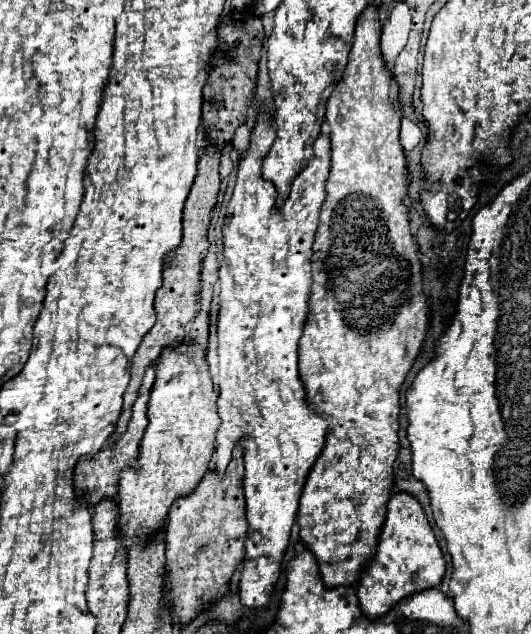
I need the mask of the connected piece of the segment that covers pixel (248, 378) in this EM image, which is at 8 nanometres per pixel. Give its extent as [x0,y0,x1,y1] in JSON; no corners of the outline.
[216,109,330,607]

